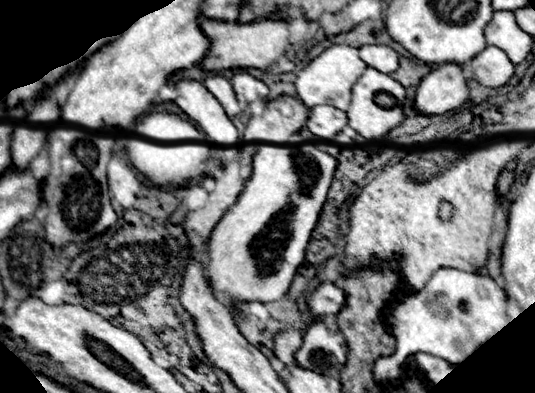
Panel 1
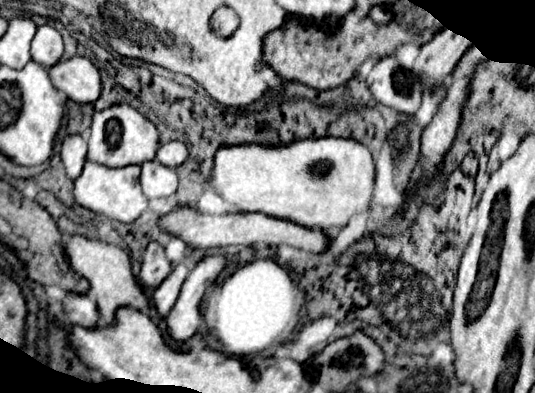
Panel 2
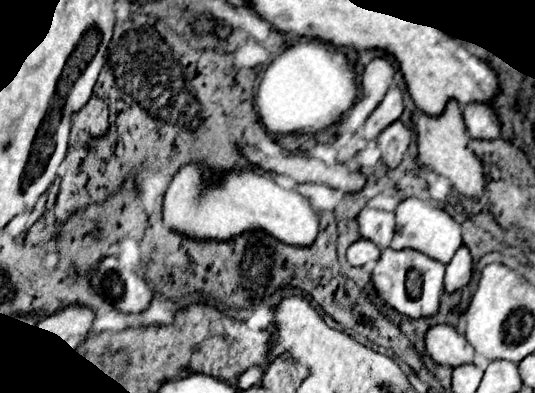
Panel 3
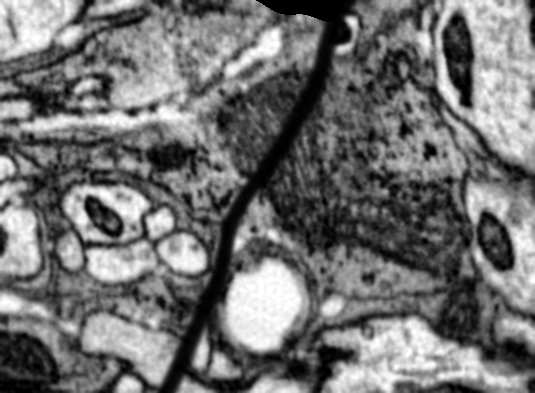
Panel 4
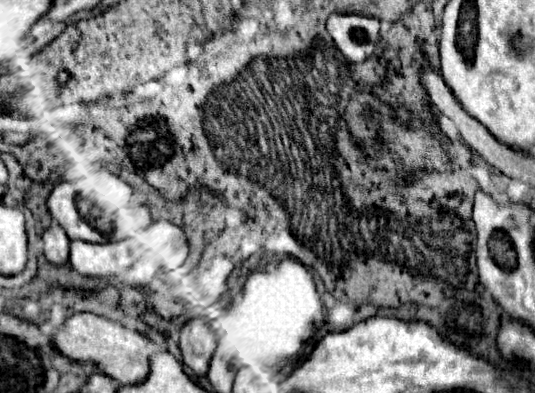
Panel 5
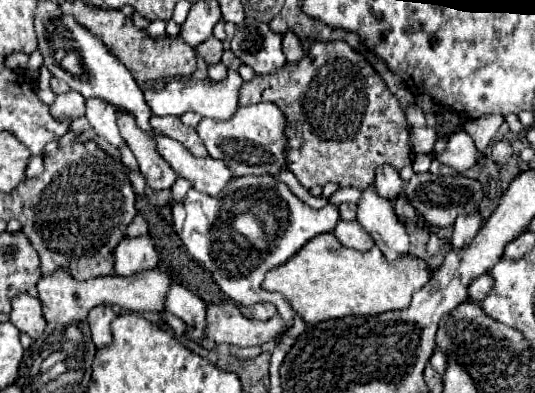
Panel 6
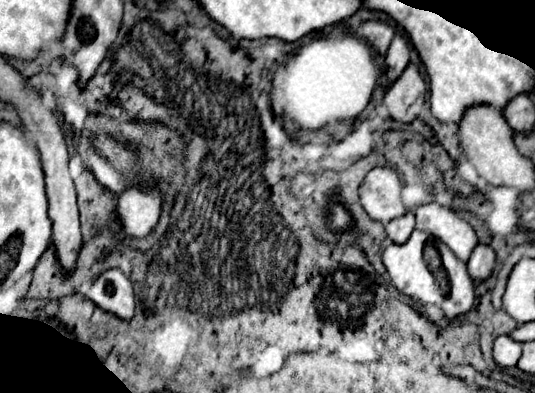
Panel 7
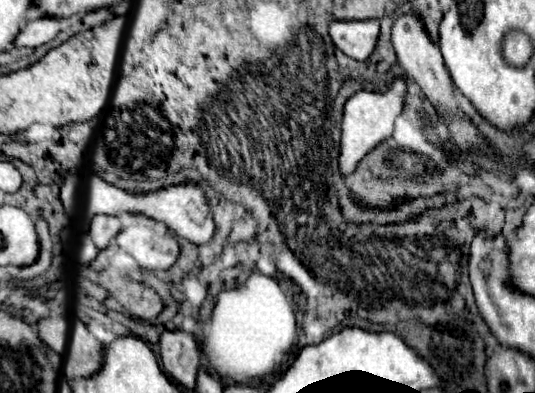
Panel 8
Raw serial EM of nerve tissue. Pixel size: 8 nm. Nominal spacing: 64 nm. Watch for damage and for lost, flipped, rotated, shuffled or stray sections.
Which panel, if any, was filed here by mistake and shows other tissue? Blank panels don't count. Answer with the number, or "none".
6

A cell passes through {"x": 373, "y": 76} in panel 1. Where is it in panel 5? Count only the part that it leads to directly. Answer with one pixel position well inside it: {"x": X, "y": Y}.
{"x": 94, "y": 210}

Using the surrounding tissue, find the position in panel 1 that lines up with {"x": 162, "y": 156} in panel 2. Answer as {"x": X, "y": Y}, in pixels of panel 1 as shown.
{"x": 347, "y": 130}

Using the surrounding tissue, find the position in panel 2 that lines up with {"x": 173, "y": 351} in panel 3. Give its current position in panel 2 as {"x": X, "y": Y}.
{"x": 339, "y": 30}

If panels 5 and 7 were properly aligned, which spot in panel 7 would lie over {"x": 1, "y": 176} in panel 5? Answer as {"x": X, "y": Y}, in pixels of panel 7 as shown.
{"x": 495, "y": 343}

